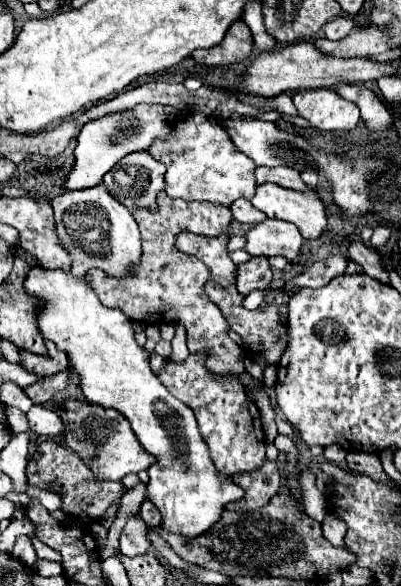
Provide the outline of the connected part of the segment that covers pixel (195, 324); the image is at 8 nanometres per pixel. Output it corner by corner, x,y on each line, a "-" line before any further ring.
163,192
159,194
159,210
137,210
135,220
143,236
143,254
135,274
131,278
113,278
103,270
87,272
87,278
101,304
123,310
123,314
133,322
147,322
151,316
168,323
181,322
186,328
189,352
203,354
205,368
209,372
219,376
245,372
243,350
239,348
237,352
237,344
227,336
229,324
225,322
219,308
213,306
203,292
203,284
209,278
207,266
195,256
185,256
173,246
175,236
183,230
193,234
219,234
227,230
231,224
231,210
209,202
173,200

